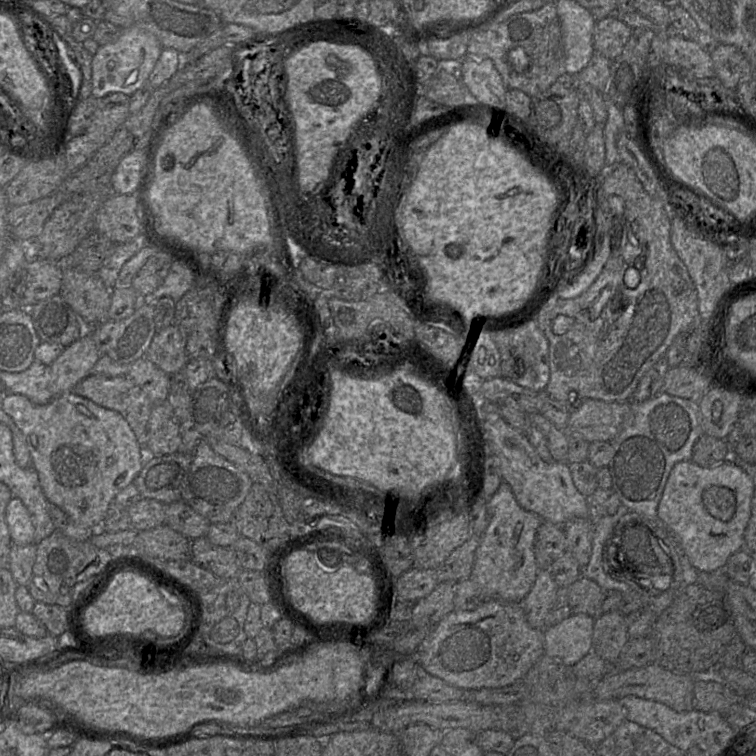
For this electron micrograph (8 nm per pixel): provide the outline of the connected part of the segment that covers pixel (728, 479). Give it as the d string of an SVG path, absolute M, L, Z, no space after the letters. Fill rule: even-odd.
M691 460L674 465L657 508L658 517L675 536L681 553L699 572L723 570L729 557L741 550L744 531L751 515L754 483L735 463L724 461L713 467L701 467Z

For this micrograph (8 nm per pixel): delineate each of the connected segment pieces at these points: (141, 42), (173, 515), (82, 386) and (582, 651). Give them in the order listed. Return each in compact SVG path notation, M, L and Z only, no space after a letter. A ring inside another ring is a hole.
M129 27L120 30L114 41L100 45L92 57L92 93L95 98L103 98L111 93L119 92L131 96L147 81L163 47L158 39L148 30Z
M183 501L165 505L165 525L190 540L206 536L211 522Z
M90 374L73 388L73 392L101 407L119 412L133 430L138 443L146 449L148 421L154 405L147 394L128 376L107 377L99 374Z
M571 614L543 630L544 654L572 666L593 649L595 617Z

